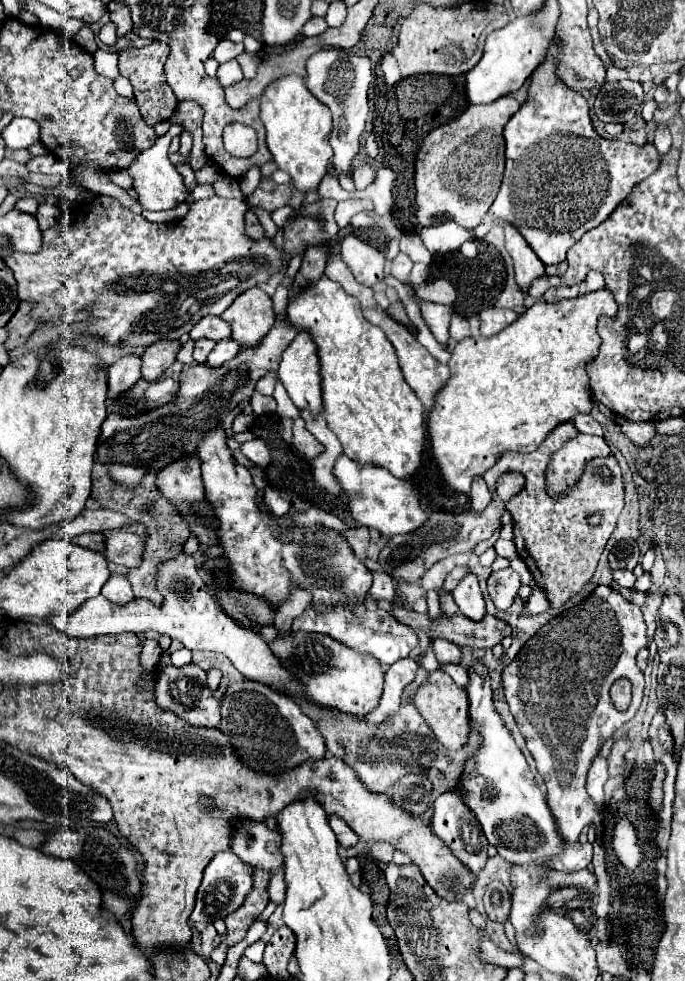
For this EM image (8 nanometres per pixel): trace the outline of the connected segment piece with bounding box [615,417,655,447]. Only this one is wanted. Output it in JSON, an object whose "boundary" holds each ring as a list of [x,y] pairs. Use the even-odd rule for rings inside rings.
{"boundary":[[[615,417],[619,423],[621,423],[621,431],[637,445],[637,447],[643,447],[645,443],[649,443],[653,437],[655,437],[655,429],[653,429],[653,423],[651,421],[643,421],[643,423],[631,423],[623,417]]]}

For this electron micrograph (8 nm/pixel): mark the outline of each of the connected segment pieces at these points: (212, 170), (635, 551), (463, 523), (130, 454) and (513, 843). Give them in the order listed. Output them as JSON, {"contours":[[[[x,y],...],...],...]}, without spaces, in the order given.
{"contours":[[[[207,163],[206,170],[195,172],[196,181],[200,185],[213,184],[220,176],[221,172],[210,163]]],[[[635,541],[617,543],[609,551],[609,567],[611,569],[635,569],[639,563],[639,547]]],[[[503,473],[499,477],[497,483],[497,495],[491,499],[491,503],[485,507],[483,513],[475,513],[475,511],[465,511],[459,515],[453,513],[445,513],[445,511],[433,511],[427,517],[427,523],[423,523],[423,527],[419,527],[419,531],[411,531],[407,535],[395,535],[387,547],[381,551],[379,555],[379,563],[381,567],[393,577],[393,579],[403,579],[403,581],[417,581],[423,577],[423,573],[433,567],[435,563],[443,561],[449,555],[457,555],[457,553],[467,553],[473,551],[475,545],[479,545],[481,541],[487,541],[495,529],[501,527],[501,515],[505,511],[503,503],[507,499],[511,499],[513,495],[517,495],[519,491],[523,491],[525,487],[525,479],[519,473]]],[[[287,311],[283,317],[275,317],[273,329],[261,339],[259,345],[253,349],[241,349],[235,359],[227,361],[223,367],[209,367],[207,363],[189,367],[187,371],[181,373],[181,389],[175,397],[165,407],[159,407],[155,411],[149,411],[139,417],[123,417],[117,413],[109,413],[99,441],[97,441],[97,457],[101,463],[107,465],[111,477],[125,485],[133,487],[143,479],[147,471],[159,471],[167,463],[183,457],[183,455],[193,455],[199,441],[215,429],[223,417],[245,397],[251,397],[255,391],[255,383],[267,375],[275,373],[279,367],[281,353],[287,349],[291,339],[295,337],[295,329],[289,323]]],[[[475,663],[473,669],[469,671],[469,687],[467,687],[467,697],[471,705],[479,705],[479,715],[477,727],[473,725],[471,717],[471,727],[479,729],[483,733],[483,747],[477,755],[477,767],[463,779],[463,789],[469,793],[467,795],[467,805],[471,811],[477,815],[483,833],[497,849],[497,853],[515,865],[545,865],[549,863],[557,871],[573,873],[579,869],[585,869],[591,863],[591,845],[581,845],[579,841],[567,843],[561,839],[557,823],[547,807],[547,797],[539,791],[533,773],[515,745],[511,733],[507,727],[501,727],[503,721],[495,713],[493,699],[491,699],[491,683],[487,669],[481,663]]]]}

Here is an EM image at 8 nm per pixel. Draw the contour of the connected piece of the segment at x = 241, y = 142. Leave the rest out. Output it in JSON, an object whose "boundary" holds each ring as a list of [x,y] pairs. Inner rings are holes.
{"boundary":[[[229,123],[223,131],[223,143],[225,149],[235,157],[239,157],[239,153],[243,153],[241,157],[249,157],[251,153],[255,153],[258,145],[255,129],[243,123]]]}

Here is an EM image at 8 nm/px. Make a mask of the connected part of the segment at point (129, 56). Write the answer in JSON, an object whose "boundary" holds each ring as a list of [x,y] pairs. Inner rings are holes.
{"boundary":[[[153,41],[151,45],[145,45],[139,49],[135,49],[135,47],[123,49],[119,53],[119,73],[131,81],[135,101],[137,101],[139,111],[147,125],[157,125],[161,121],[169,121],[177,107],[177,99],[163,75],[163,65],[165,65],[167,57],[169,57],[169,47],[167,47],[167,43],[161,43],[161,41]]]}

